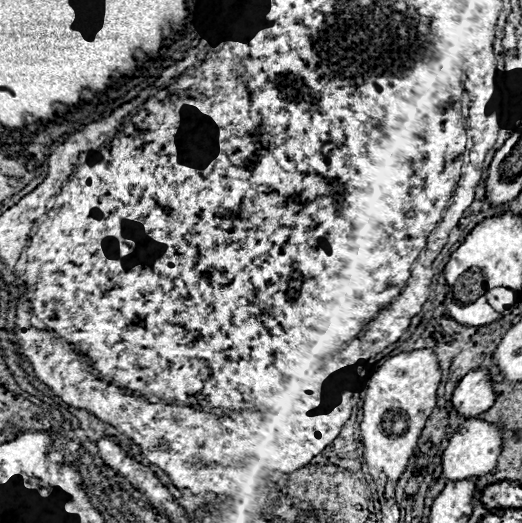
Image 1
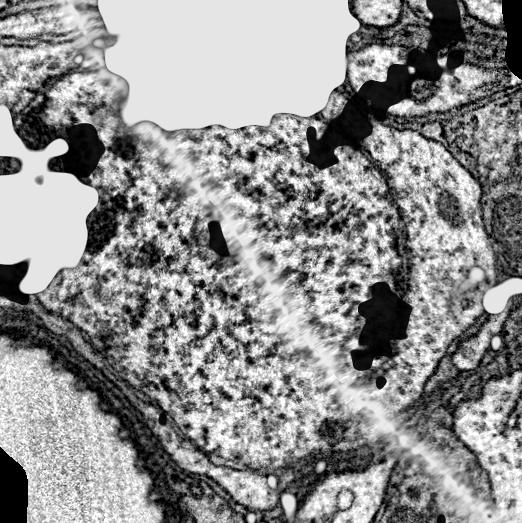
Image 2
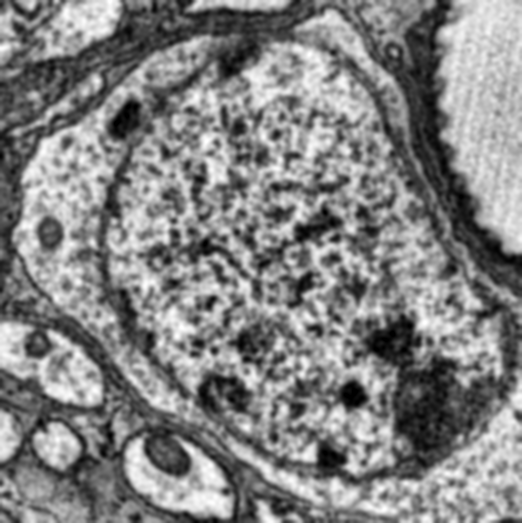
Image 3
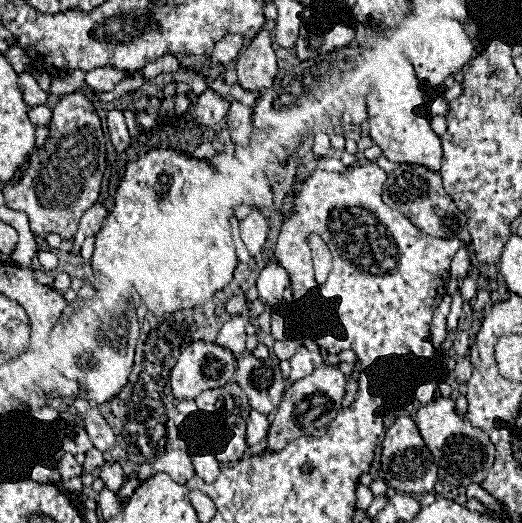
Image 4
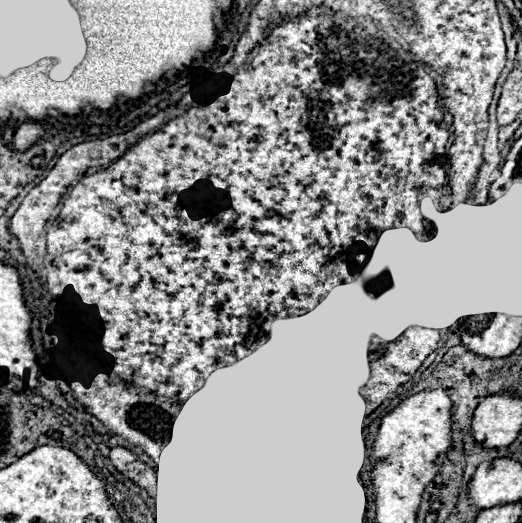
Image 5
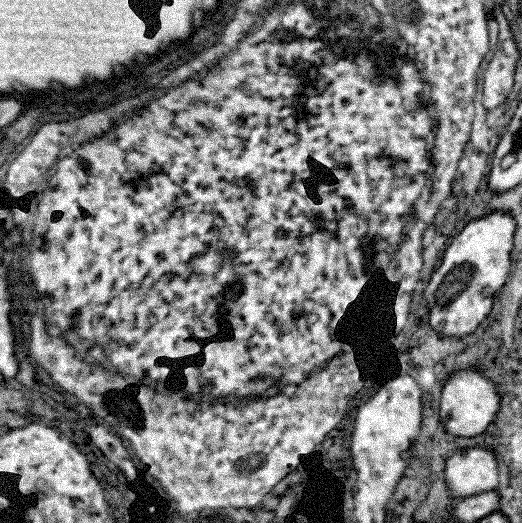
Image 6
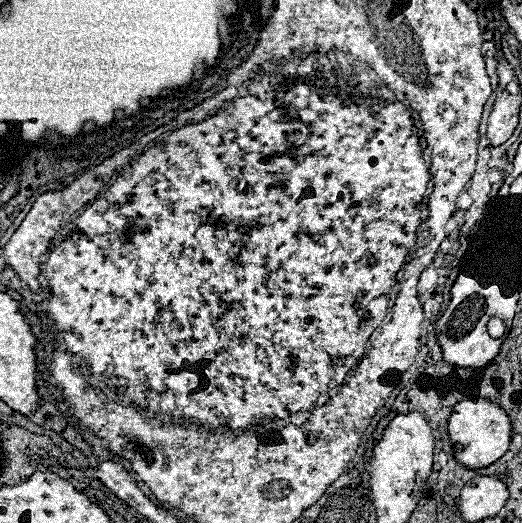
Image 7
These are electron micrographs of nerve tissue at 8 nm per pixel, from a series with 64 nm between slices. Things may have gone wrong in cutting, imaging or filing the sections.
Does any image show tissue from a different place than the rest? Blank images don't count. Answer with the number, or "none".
4

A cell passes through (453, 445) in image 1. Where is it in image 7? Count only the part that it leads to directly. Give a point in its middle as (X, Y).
(484, 498)

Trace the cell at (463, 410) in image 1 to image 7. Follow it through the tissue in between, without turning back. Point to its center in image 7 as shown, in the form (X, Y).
(479, 431)

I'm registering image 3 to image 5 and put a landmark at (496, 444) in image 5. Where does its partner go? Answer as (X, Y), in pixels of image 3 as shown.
(39, 447)

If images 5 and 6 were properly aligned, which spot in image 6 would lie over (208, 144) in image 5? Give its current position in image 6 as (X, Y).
(191, 122)

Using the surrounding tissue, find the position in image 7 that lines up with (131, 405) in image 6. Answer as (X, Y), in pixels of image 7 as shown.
(142, 445)

